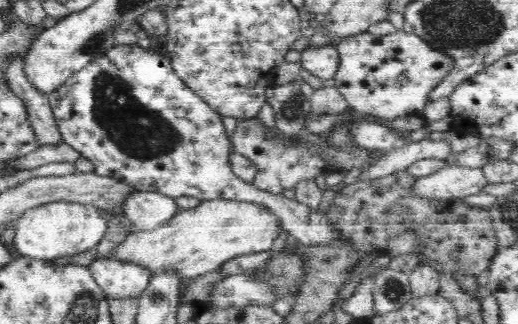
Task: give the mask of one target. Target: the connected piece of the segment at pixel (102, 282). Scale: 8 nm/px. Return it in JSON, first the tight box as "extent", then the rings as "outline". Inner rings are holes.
{"extent":[90,259,151,301],"outline":[[[99,259],[90,271],[103,298],[109,301],[138,301],[145,295],[151,278],[130,263],[117,263]]]}

